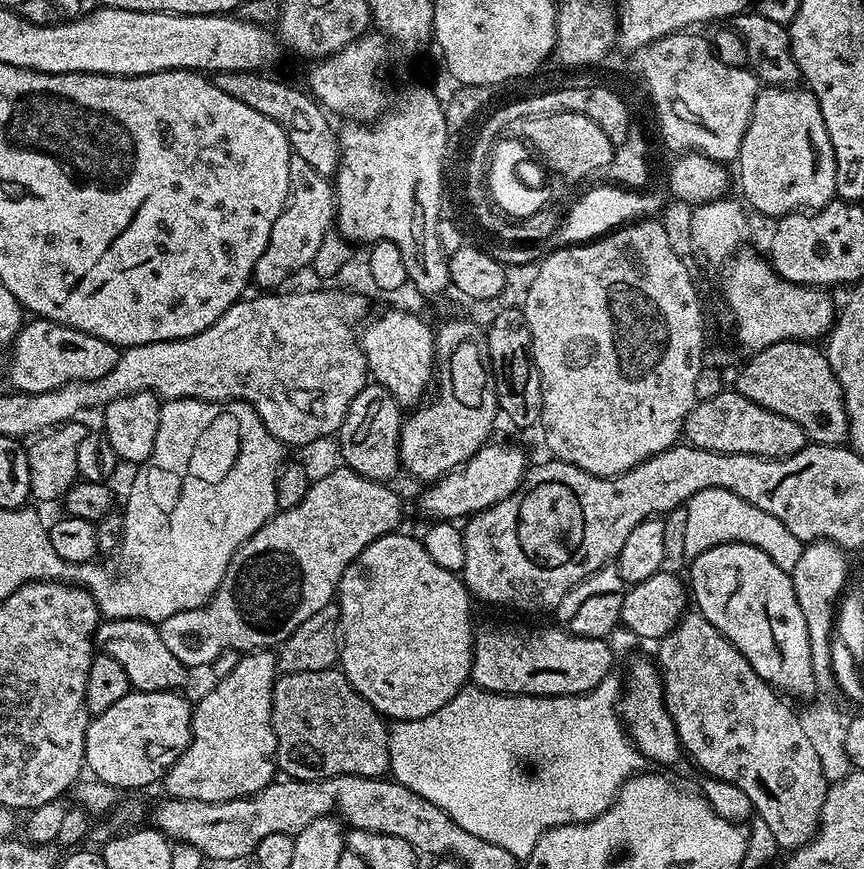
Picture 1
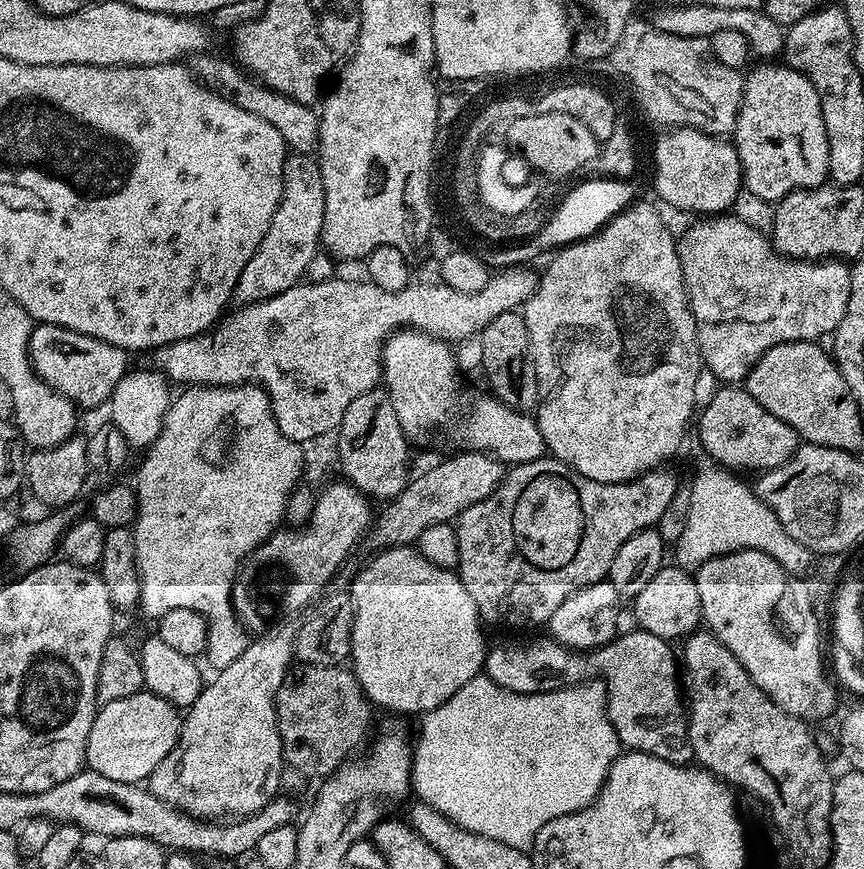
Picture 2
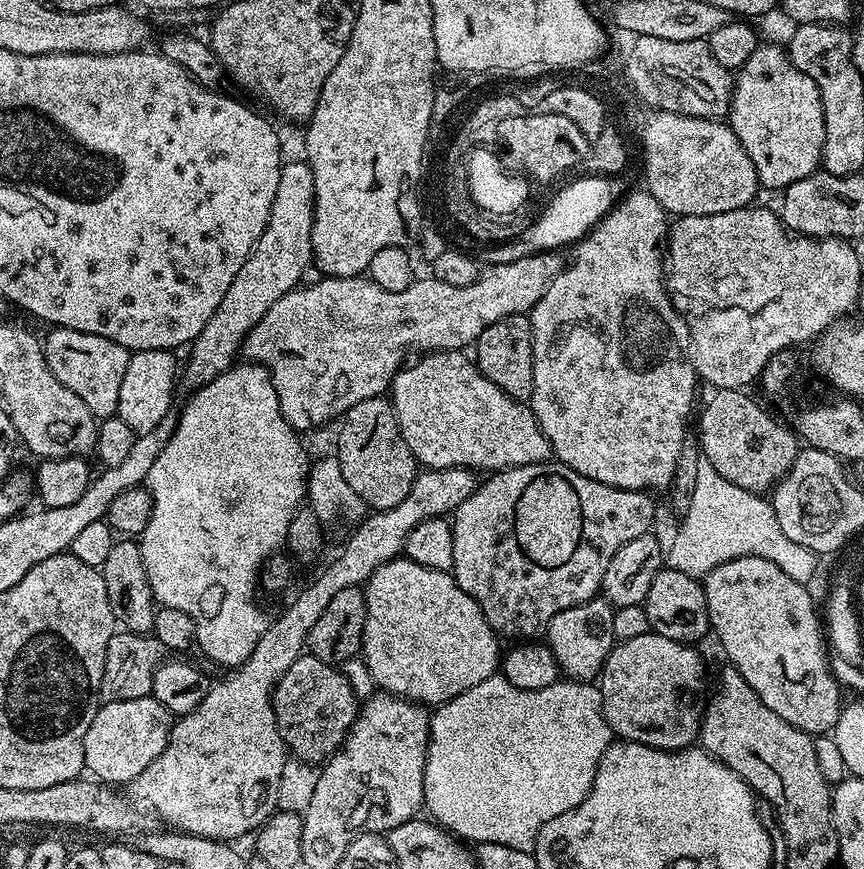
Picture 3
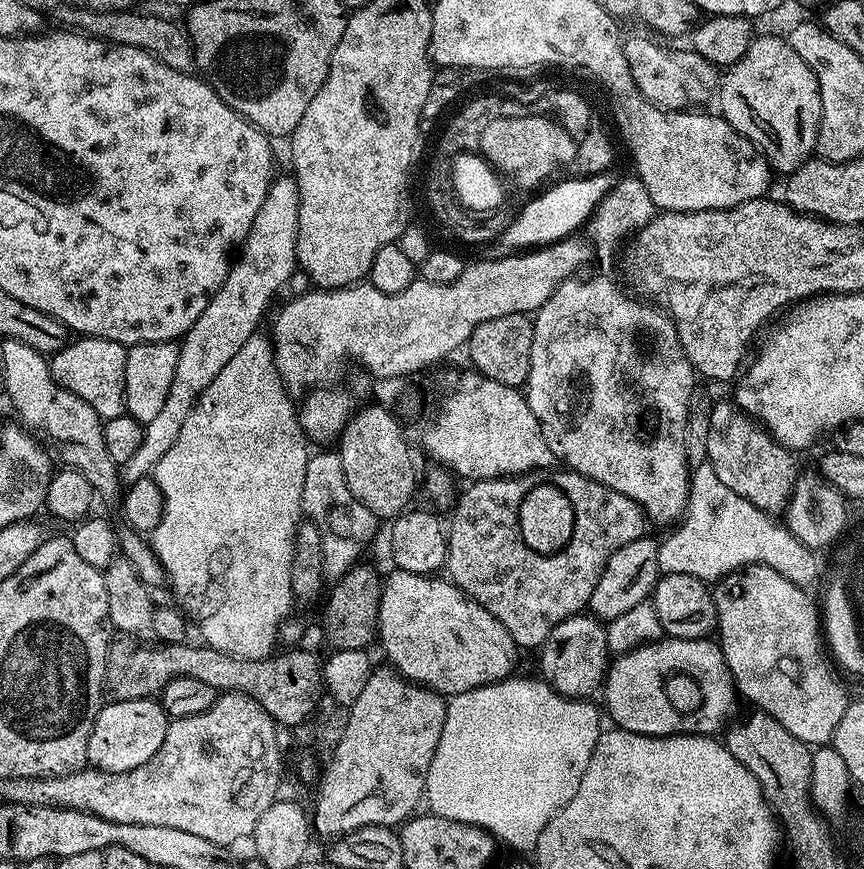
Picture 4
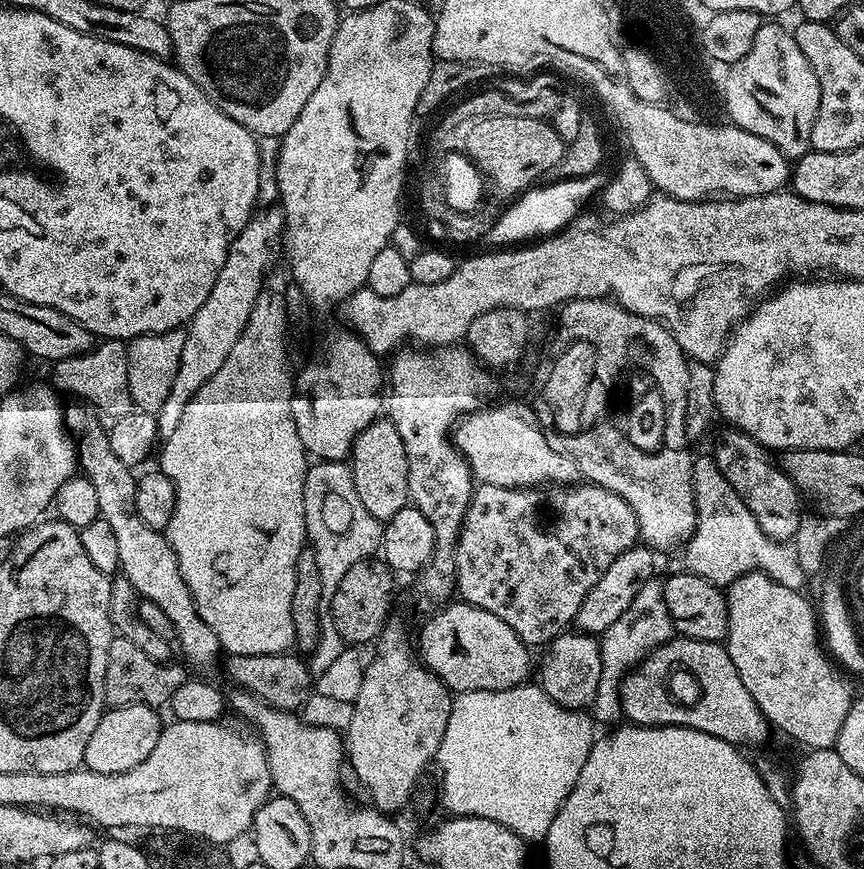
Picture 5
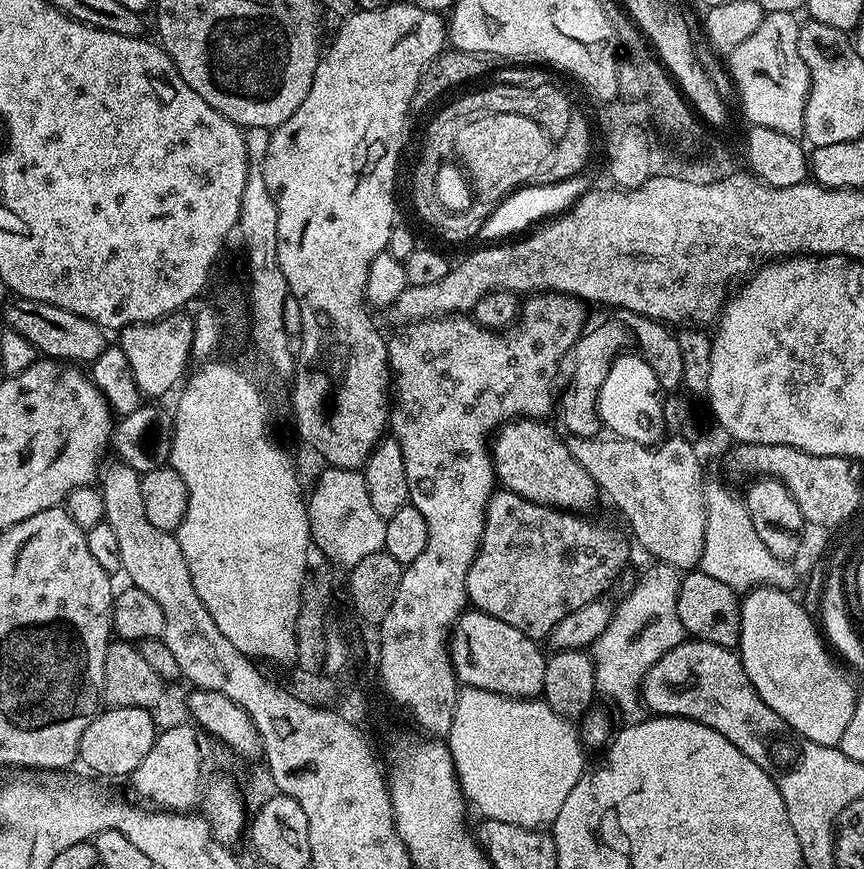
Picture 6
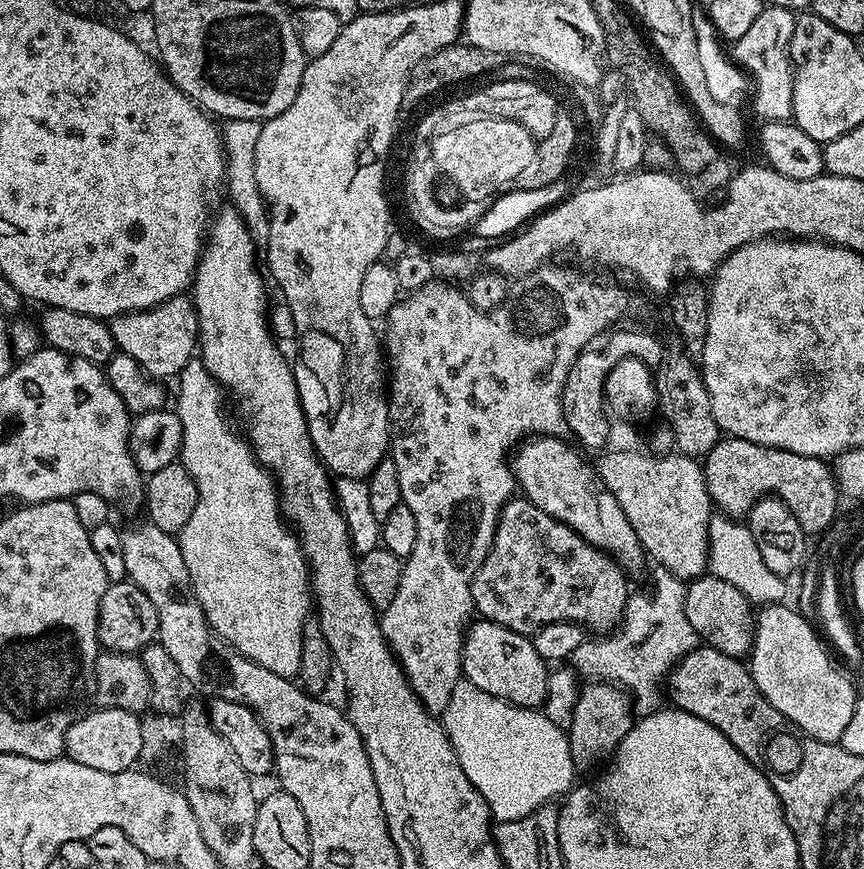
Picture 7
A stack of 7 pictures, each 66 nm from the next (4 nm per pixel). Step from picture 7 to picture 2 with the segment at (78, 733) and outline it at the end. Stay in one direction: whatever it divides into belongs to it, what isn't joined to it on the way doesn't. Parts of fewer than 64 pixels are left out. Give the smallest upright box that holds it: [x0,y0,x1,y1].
[84,690,181,784]

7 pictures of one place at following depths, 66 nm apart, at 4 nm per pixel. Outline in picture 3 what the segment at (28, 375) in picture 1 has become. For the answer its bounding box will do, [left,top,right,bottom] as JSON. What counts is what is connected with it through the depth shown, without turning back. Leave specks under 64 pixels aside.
[43,327,129,418]

